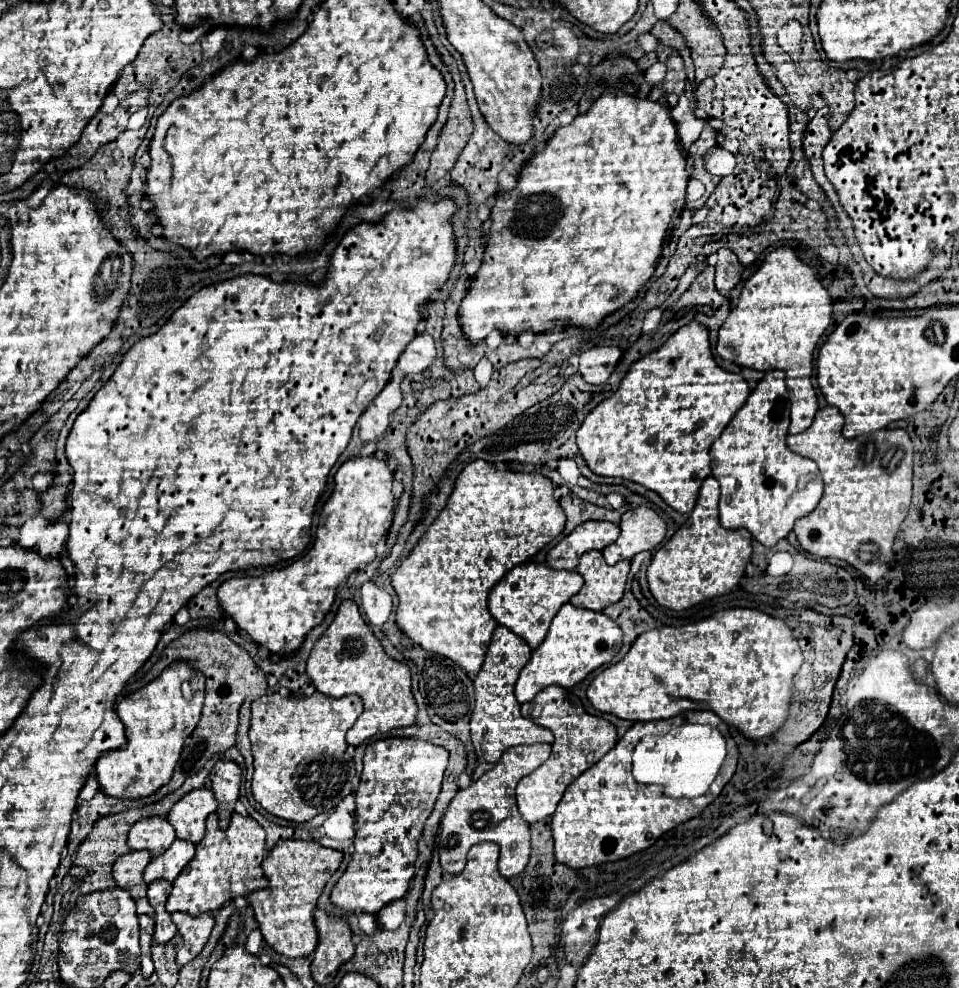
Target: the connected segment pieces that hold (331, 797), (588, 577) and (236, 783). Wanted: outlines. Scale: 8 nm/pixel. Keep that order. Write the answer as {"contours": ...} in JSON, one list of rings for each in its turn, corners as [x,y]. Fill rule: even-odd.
{"contours":[[[[267,693],[259,699],[255,699],[251,703],[251,727],[249,727],[249,739],[251,739],[251,749],[253,749],[253,765],[255,765],[255,773],[253,773],[253,783],[251,783],[251,789],[253,789],[253,797],[255,801],[265,809],[269,811],[271,815],[275,817],[281,817],[281,819],[287,819],[287,821],[295,821],[295,823],[303,823],[303,821],[309,821],[313,819],[315,815],[319,813],[329,813],[337,807],[337,803],[347,797],[351,791],[353,791],[353,777],[355,777],[355,763],[353,763],[353,757],[347,753],[347,743],[345,743],[345,733],[353,727],[353,723],[357,721],[357,717],[361,715],[363,711],[363,705],[361,705],[361,697],[359,695],[347,695],[347,697],[341,697],[341,699],[333,699],[333,697],[327,697],[323,693],[313,693],[311,697],[283,697],[279,693]]],[[[591,551],[581,557],[577,571],[583,575],[585,585],[577,595],[571,597],[571,603],[575,607],[603,611],[607,605],[623,597],[629,573],[629,561],[607,565],[601,551]]],[[[217,761],[211,775],[211,791],[217,797],[217,815],[219,815],[219,827],[227,829],[229,819],[233,815],[233,805],[239,797],[241,787],[241,769],[235,761]]]]}

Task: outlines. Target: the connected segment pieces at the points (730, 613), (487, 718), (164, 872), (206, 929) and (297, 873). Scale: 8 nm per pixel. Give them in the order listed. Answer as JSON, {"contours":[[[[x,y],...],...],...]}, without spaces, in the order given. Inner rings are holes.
{"contours":[[[[723,609],[699,623],[691,623],[691,625],[681,625],[681,627],[659,627],[653,631],[643,633],[643,637],[637,637],[635,645],[629,649],[629,653],[625,655],[625,659],[621,659],[619,663],[611,665],[609,669],[601,671],[593,683],[587,689],[587,697],[591,701],[591,705],[601,711],[601,713],[611,713],[617,715],[619,719],[629,719],[629,721],[657,721],[657,719],[671,719],[675,715],[681,715],[685,711],[715,711],[727,725],[733,725],[739,729],[739,733],[751,741],[759,741],[763,737],[771,737],[777,729],[783,727],[783,723],[789,717],[789,705],[791,705],[791,693],[793,693],[793,677],[799,671],[803,663],[803,655],[799,649],[799,643],[795,641],[791,629],[787,627],[785,621],[775,619],[763,611],[757,609]]],[[[499,625],[491,637],[491,645],[485,655],[485,663],[477,673],[473,687],[475,687],[475,709],[471,715],[471,739],[477,757],[485,759],[487,763],[497,763],[501,753],[515,745],[531,745],[531,743],[553,743],[553,733],[531,719],[521,717],[519,703],[513,695],[519,671],[531,657],[531,647],[507,627]]],[[[175,839],[173,845],[159,857],[155,857],[143,877],[145,877],[145,883],[153,883],[155,879],[165,879],[169,883],[175,881],[175,877],[183,871],[183,867],[193,859],[195,855],[195,845],[191,845],[189,841],[181,841],[181,839]]],[[[173,913],[171,917],[185,941],[183,947],[177,951],[177,963],[183,967],[201,953],[207,937],[211,935],[211,929],[215,927],[215,921],[211,913],[203,913],[199,917],[191,917],[187,913]]],[[[279,841],[269,851],[261,865],[269,879],[269,887],[251,893],[249,903],[261,933],[273,951],[287,957],[305,957],[315,951],[317,927],[313,923],[313,913],[325,883],[337,871],[341,859],[341,851],[327,849],[317,841]]]]}

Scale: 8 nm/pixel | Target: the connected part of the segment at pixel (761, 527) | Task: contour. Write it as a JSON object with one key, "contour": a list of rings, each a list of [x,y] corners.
{"contour":[[[769,371],[759,381],[757,389],[749,395],[747,403],[735,413],[731,423],[725,427],[721,437],[711,445],[711,469],[713,477],[721,485],[721,501],[719,501],[719,519],[725,529],[747,529],[761,545],[773,547],[787,533],[793,529],[793,523],[807,513],[811,513],[821,495],[823,495],[823,481],[815,461],[805,459],[793,453],[787,443],[787,429],[789,429],[789,397],[785,389],[785,373],[783,371]]]}

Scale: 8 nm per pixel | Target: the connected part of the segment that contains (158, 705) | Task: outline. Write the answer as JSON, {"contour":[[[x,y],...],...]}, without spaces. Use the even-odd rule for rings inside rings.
{"contour":[[[175,663],[141,691],[121,699],[117,703],[117,715],[125,725],[127,745],[119,751],[109,751],[107,755],[99,757],[95,765],[99,789],[109,797],[135,799],[149,797],[159,787],[167,785],[173,777],[183,743],[193,733],[201,717],[203,695],[205,677],[199,671],[193,671],[189,663]],[[185,681],[191,685],[191,699],[183,697]]]}

